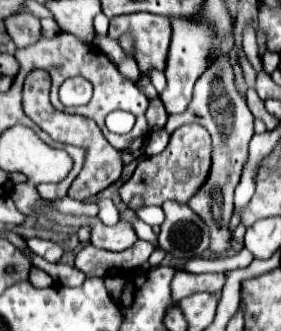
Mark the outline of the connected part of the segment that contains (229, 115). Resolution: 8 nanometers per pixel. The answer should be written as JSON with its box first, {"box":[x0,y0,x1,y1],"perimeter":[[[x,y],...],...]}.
{"box":[165,56,253,252],"perimeter":[[[221,56],[221,60],[215,60],[209,66],[209,70],[201,76],[201,80],[197,80],[189,108],[183,114],[169,115],[165,128],[169,134],[172,134],[177,128],[189,124],[189,122],[205,126],[213,138],[213,158],[211,158],[209,176],[205,180],[205,184],[189,200],[189,206],[211,228],[211,250],[225,252],[231,244],[229,220],[231,220],[231,212],[233,212],[233,190],[239,184],[241,168],[247,160],[247,144],[253,136],[253,114],[249,112],[247,102],[239,96],[239,92],[233,84],[231,62],[225,60],[225,56]]]}

